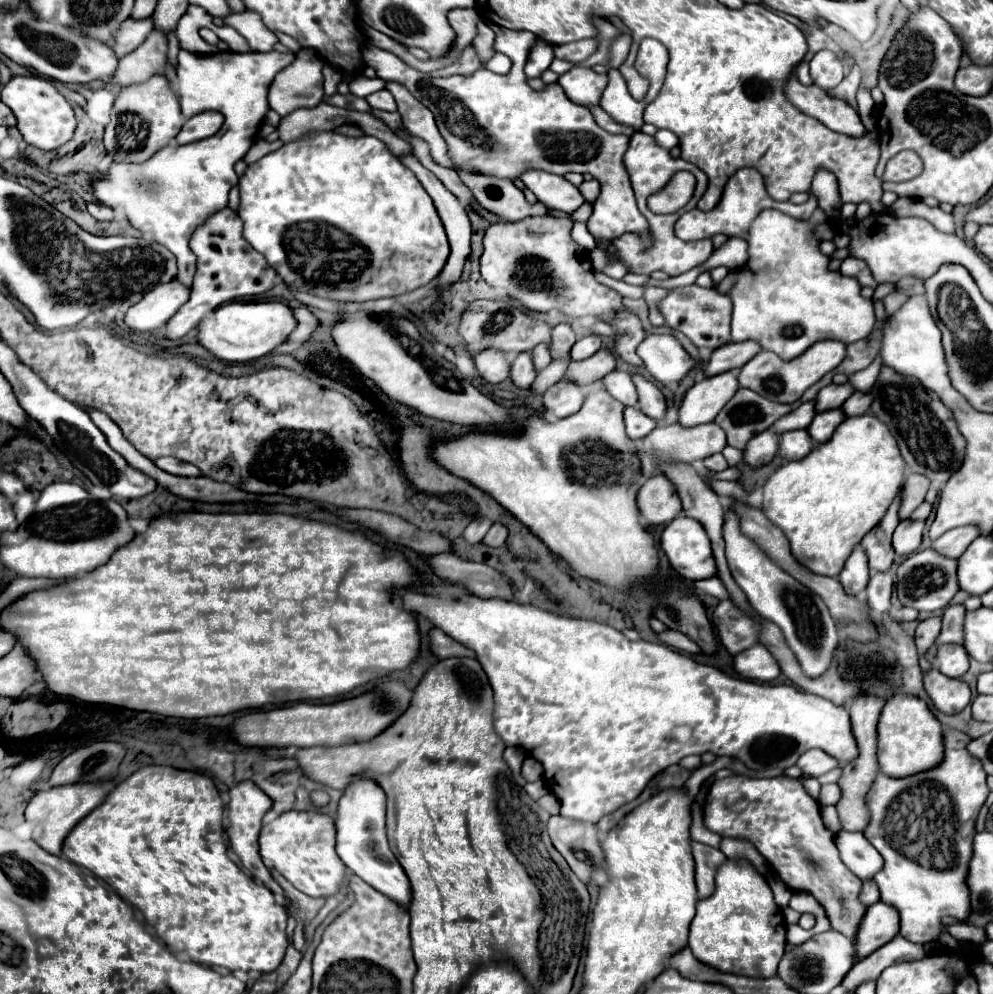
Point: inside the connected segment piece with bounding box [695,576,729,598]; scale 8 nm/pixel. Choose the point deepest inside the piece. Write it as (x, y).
(712, 586)

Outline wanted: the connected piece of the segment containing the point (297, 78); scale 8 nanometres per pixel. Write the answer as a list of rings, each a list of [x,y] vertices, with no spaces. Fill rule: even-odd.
[[[311,48],[299,50],[295,62],[275,76],[269,88],[269,106],[281,116],[287,116],[299,108],[317,106],[323,100],[323,74],[321,74],[323,66],[325,66],[325,60],[315,50]]]

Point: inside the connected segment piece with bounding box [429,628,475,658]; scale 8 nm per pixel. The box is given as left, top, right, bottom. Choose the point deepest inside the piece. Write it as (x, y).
(442, 646)

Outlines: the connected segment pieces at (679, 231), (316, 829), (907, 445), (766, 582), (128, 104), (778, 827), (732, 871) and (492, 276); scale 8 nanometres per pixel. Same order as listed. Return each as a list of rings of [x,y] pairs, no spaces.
[[[741,168],[737,170],[729,182],[725,184],[725,190],[723,190],[723,198],[721,202],[709,210],[709,212],[701,212],[701,210],[691,210],[691,212],[685,212],[677,224],[675,224],[675,234],[681,238],[681,240],[703,240],[703,238],[713,238],[715,234],[725,234],[725,236],[737,236],[737,238],[743,238],[747,240],[749,236],[749,224],[757,218],[757,214],[765,208],[775,208],[787,216],[793,216],[797,220],[809,220],[811,218],[811,212],[817,208],[817,200],[811,196],[805,204],[791,204],[791,202],[775,202],[767,190],[765,190],[765,184],[763,184],[763,176],[755,170],[755,168]]]
[[[285,812],[275,822],[265,824],[259,836],[261,858],[271,860],[273,868],[283,874],[297,890],[313,898],[333,896],[345,874],[345,864],[335,852],[333,820],[317,812]]]
[[[883,366],[875,386],[871,388],[875,396],[871,412],[889,426],[891,434],[897,438],[901,456],[907,462],[907,470],[923,474],[933,482],[947,482],[949,476],[959,470],[965,456],[965,438],[959,434],[951,410],[937,400],[939,396],[925,390],[919,380],[897,374],[893,368]]]
[[[727,508],[725,512],[723,536],[725,536],[725,558],[729,570],[739,588],[745,592],[749,604],[757,610],[759,616],[775,622],[783,630],[785,640],[789,648],[795,652],[805,674],[811,678],[821,676],[829,668],[833,652],[839,642],[837,626],[829,616],[829,608],[825,608],[821,596],[809,592],[809,588],[805,588],[799,580],[793,580],[793,576],[789,576],[783,568],[773,564],[773,560],[761,550],[761,546],[753,538],[741,532],[741,518],[731,508]]]
[[[153,76],[143,84],[129,86],[121,90],[119,98],[113,104],[111,122],[105,128],[105,148],[113,162],[141,164],[153,156],[159,148],[165,148],[181,130],[183,114],[179,108],[179,100],[171,90],[165,76]]]
[[[731,776],[715,780],[705,800],[703,822],[707,830],[719,836],[753,842],[789,890],[811,894],[825,908],[831,930],[855,940],[867,912],[865,904],[857,900],[863,882],[841,864],[837,846],[833,844],[833,832],[823,824],[821,808],[817,800],[805,792],[801,780],[787,776],[763,780]]]
[[[727,860],[717,870],[715,884],[715,894],[697,902],[697,914],[691,922],[689,934],[689,948],[693,956],[701,960],[701,964],[717,968],[719,972],[749,978],[777,976],[777,964],[781,962],[787,944],[785,918],[773,900],[767,880],[753,872],[749,864]]]
[[[531,216],[531,218],[523,218],[517,222],[495,222],[487,228],[485,238],[483,238],[483,246],[485,252],[481,256],[481,276],[485,278],[485,282],[497,290],[503,290],[507,296],[511,296],[513,300],[517,300],[523,308],[533,310],[533,312],[549,312],[549,310],[559,310],[561,314],[567,316],[597,316],[613,326],[617,326],[619,336],[615,336],[615,350],[617,354],[633,364],[633,366],[641,366],[641,358],[637,356],[635,348],[637,344],[645,338],[641,320],[635,314],[627,314],[623,310],[621,304],[621,294],[617,294],[615,290],[599,284],[593,276],[593,266],[591,266],[591,258],[589,252],[585,248],[581,248],[569,234],[571,234],[571,226],[573,220],[565,218],[551,218],[551,216]]]

